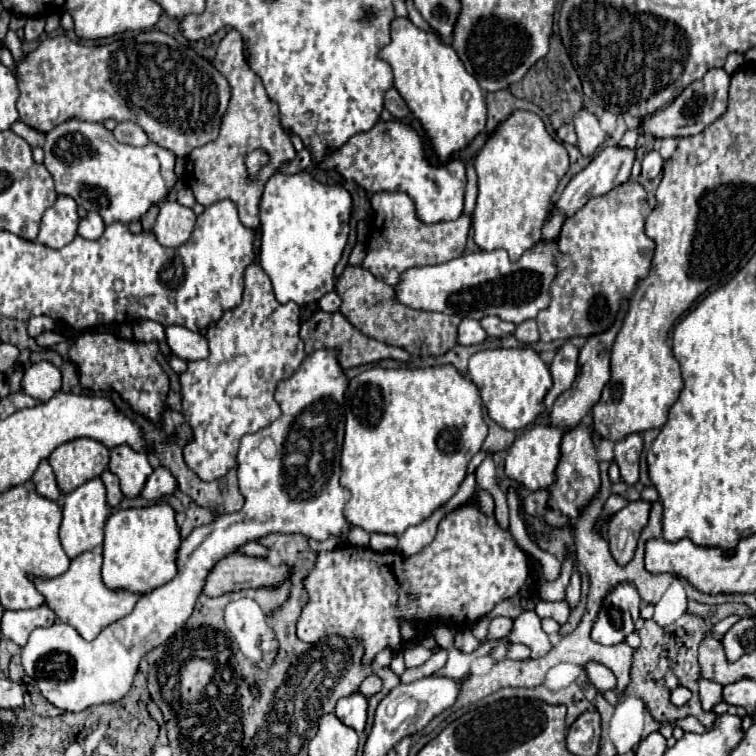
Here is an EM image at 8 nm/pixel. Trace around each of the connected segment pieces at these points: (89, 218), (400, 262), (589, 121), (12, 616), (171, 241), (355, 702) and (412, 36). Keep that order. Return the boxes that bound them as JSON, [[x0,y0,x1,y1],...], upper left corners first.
[[79,212,105,240],[363,192,471,286],[573,110,605,156],[1,606,57,644],[153,198,195,248],[335,692,367,734],[379,18,487,162]]

